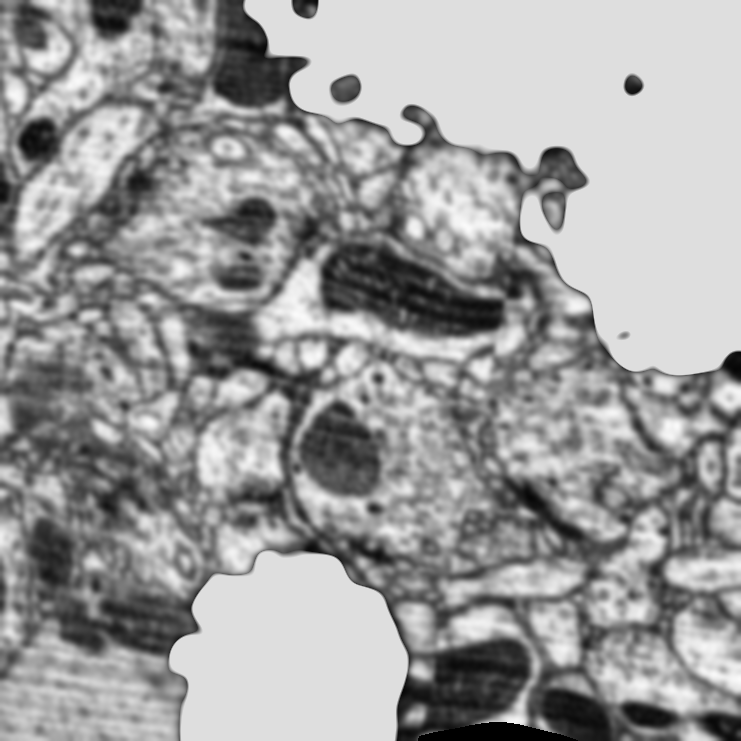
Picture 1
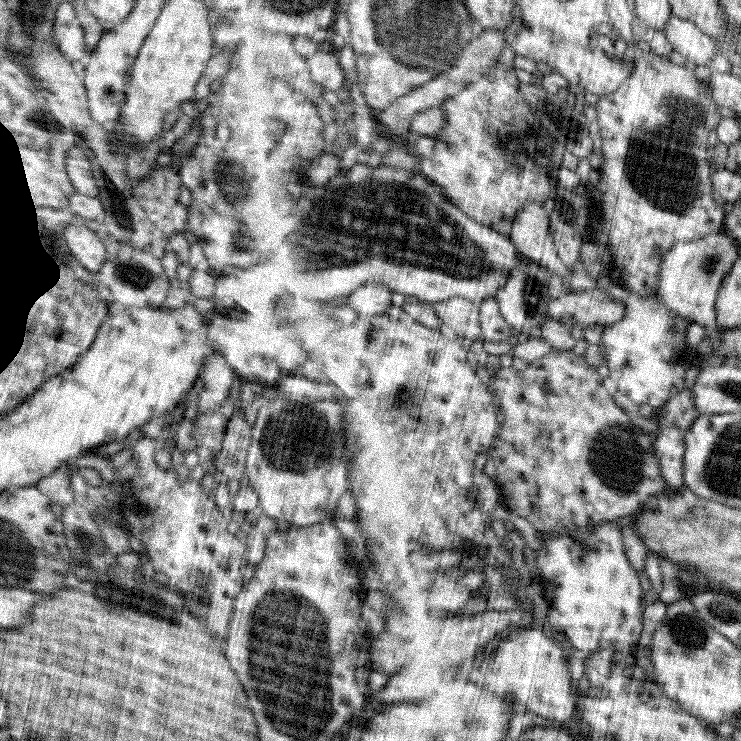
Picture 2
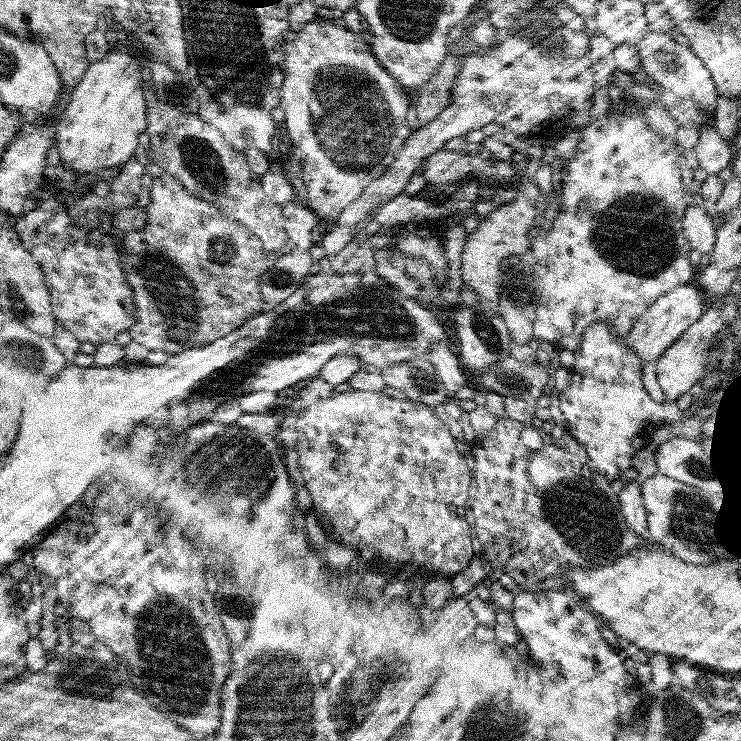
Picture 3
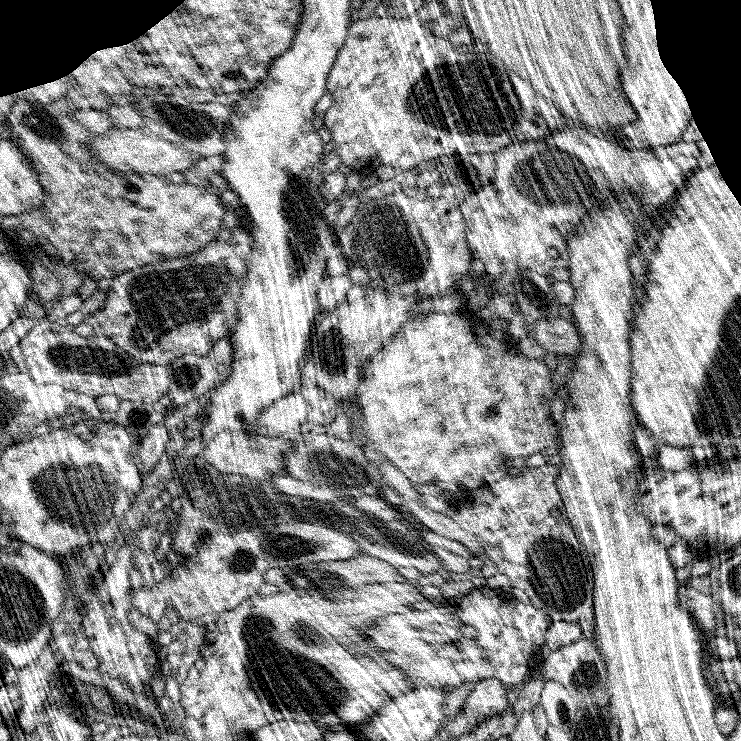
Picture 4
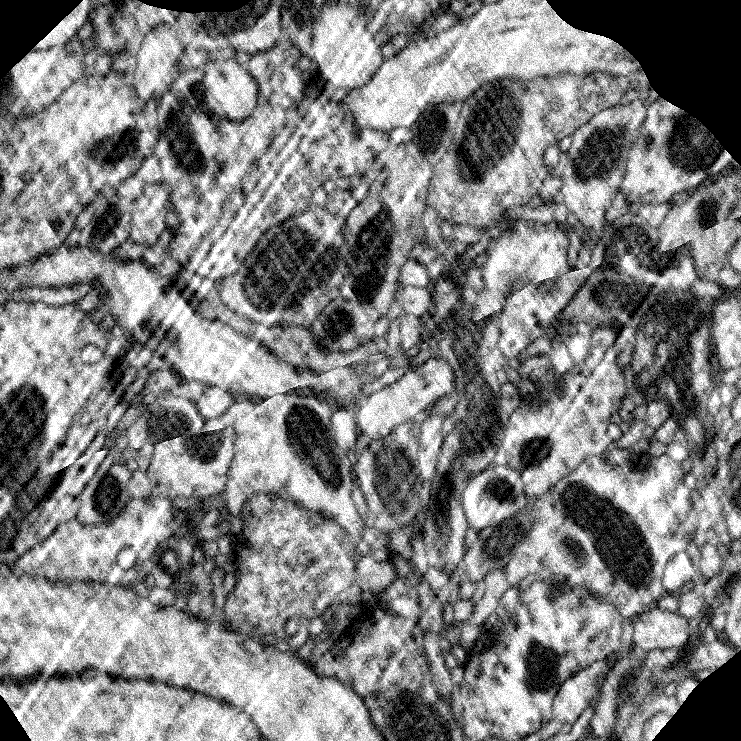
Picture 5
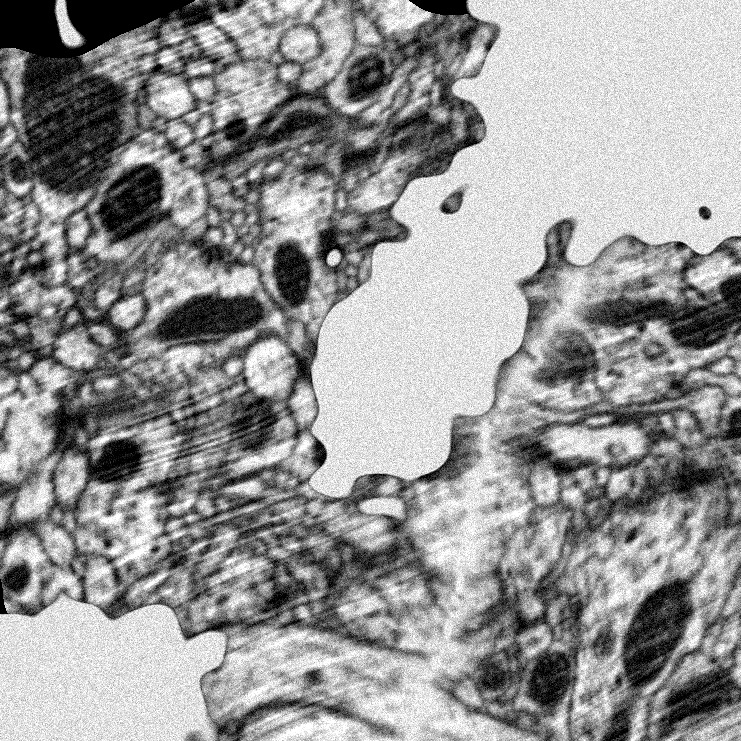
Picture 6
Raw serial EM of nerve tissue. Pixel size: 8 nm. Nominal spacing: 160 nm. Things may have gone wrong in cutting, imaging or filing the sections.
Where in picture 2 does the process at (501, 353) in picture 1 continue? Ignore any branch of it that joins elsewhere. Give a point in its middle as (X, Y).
(524, 301)

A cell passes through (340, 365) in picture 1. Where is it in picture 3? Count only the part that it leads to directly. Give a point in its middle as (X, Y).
(338, 371)

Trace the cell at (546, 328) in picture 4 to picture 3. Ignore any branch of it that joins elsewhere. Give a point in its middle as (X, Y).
(399, 618)

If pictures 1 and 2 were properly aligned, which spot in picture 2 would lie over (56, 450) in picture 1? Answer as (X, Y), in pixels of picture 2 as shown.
(104, 463)

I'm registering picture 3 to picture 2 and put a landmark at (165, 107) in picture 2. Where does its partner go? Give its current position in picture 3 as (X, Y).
(85, 194)

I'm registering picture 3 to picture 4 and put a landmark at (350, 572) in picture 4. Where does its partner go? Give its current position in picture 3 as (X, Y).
(522, 331)

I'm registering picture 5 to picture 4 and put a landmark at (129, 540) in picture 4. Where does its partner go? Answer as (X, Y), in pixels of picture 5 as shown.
(558, 343)

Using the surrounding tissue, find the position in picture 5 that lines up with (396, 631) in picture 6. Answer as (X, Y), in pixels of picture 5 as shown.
(249, 610)

